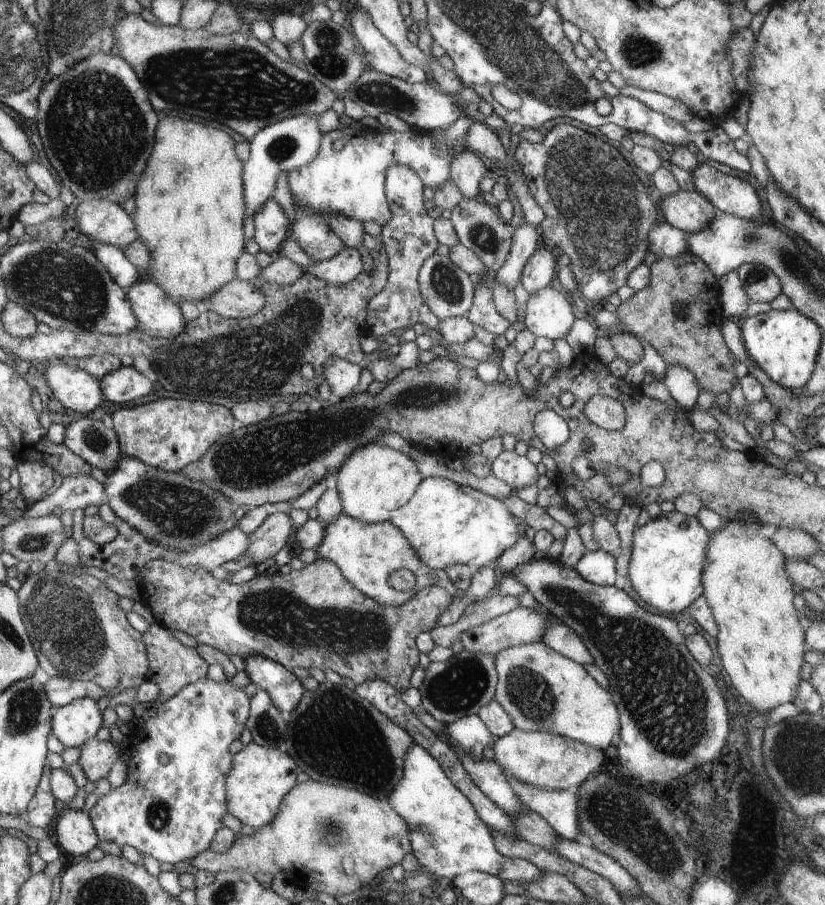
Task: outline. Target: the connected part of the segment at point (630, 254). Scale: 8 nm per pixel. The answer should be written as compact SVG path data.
M562 122L545 132L542 142L529 142L527 139L522 139L514 150L513 158L523 170L533 197L544 209L545 217L539 226L542 239L550 243L557 252L566 253L570 257L569 266L579 284L578 299L580 302L588 307L597 306L603 302L604 298L614 294L619 288L627 284L627 278L632 269L643 263L646 253L650 251L648 233L658 223L658 212L656 212L656 204L649 197L649 190L640 182L630 163L624 159L616 148L610 146L603 136L593 135L572 124L566 124L566 122Z

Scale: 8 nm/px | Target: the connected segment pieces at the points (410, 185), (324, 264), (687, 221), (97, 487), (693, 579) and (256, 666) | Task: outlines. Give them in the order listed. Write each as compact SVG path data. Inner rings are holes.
M398 163L388 167L385 176L385 193L388 206L391 212L390 220L382 227L380 239L383 247L388 253L388 274L387 283L384 288L375 294L367 304L366 324L369 328L369 335L380 336L384 334L399 333L400 331L410 329L417 322L423 322L430 328L439 331L439 318L428 308L425 300L422 298L419 284L418 273L422 268L425 258L436 252L438 244L436 233L433 229L432 218L427 218L427 210L424 207L425 198L422 195L422 187L417 183L416 174L410 168L400 168Z
M344 247L340 254L305 267L303 271L324 279L330 285L345 285L364 271L364 262L360 254L361 250Z
M681 189L664 197L660 202L660 210L668 224L685 233L702 230L719 213L715 206L698 191Z
M81 474L64 477L58 483L57 489L48 496L39 500L31 507L25 508L24 517L51 516L52 510L58 506L63 511L74 511L77 508L85 509L87 506L97 507L106 504L107 494L103 484L94 479L92 475Z
M674 510L650 519L643 526L636 526L633 534L627 575L632 588L646 604L652 605L662 612L666 610L668 614L674 614L674 612L678 614L689 607L691 602L703 596L704 587L701 576L711 534L696 520L696 517L689 517Z
M260 655L244 659L244 672L258 690L266 691L279 711L296 708L305 691L301 680L280 663Z

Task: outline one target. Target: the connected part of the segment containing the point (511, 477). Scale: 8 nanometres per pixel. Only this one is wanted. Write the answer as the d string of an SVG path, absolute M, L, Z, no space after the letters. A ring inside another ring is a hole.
M503 450L491 463L491 474L504 480L513 491L530 486L543 472L541 466L533 464L526 456L518 455L515 451Z

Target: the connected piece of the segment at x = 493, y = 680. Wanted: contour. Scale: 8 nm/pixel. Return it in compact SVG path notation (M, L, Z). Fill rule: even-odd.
M466 649L444 662L432 661L425 673L424 681L418 689L421 694L421 706L444 725L476 715L482 706L495 698L499 681L495 655Z

